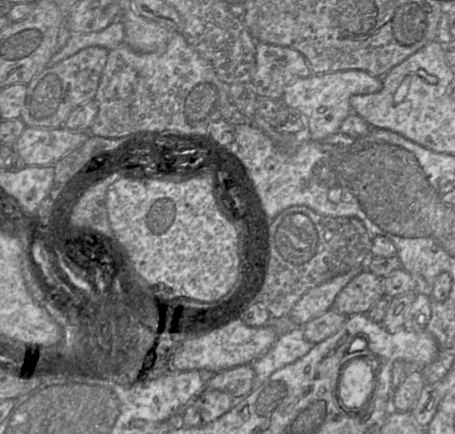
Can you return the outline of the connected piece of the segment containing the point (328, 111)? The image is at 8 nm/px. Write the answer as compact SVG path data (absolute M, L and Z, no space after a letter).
M362 70L313 73L286 86L281 102L284 106L297 110L304 117L310 139L318 141L340 131L342 122L353 112L350 104L353 95L376 93L382 87L382 77L373 76Z

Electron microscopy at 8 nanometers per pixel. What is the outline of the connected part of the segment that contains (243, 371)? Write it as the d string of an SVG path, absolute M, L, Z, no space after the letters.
M251 364L240 365L208 377L206 389L214 389L242 399L252 391L255 372Z

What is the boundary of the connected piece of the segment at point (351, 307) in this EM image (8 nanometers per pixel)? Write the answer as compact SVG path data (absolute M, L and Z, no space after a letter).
M363 270L338 293L332 309L347 317L366 314L382 297L384 287L381 278L368 270Z

